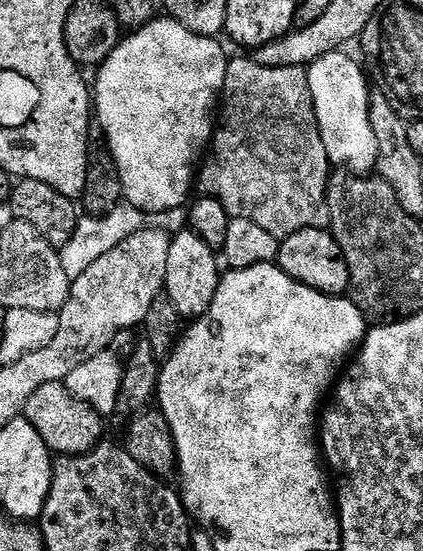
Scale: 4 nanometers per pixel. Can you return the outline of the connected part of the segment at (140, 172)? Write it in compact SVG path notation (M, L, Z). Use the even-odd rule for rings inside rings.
M172 17L164 18L150 18L148 23L126 34L96 68L97 84L94 82L91 87L95 123L101 126L109 146L107 153L117 166L124 202L142 213L173 211L186 206L189 186L195 183L193 158L197 151L204 152L210 146L215 130L215 108L225 86L227 54L217 44L218 40L196 35Z

